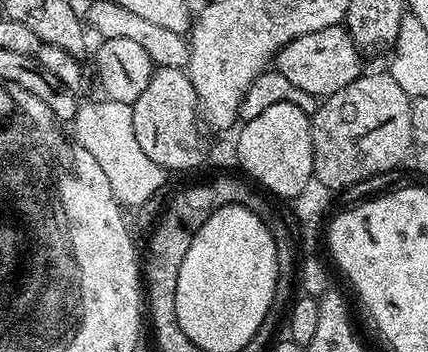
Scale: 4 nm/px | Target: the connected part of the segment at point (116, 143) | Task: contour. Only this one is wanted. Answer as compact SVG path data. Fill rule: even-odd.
M102 99L98 108L78 107L75 119L75 140L82 148L99 162L117 203L129 210L136 210L141 204L149 204L153 195L165 184L166 169L160 168L143 149L135 138L133 125L133 105L120 104L114 100Z

